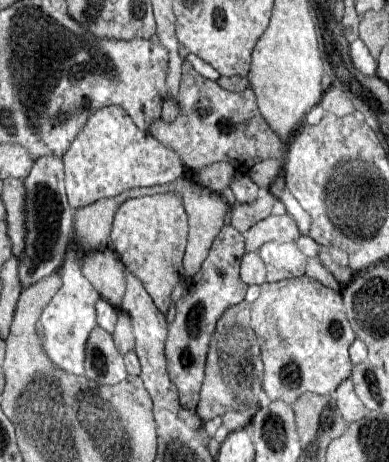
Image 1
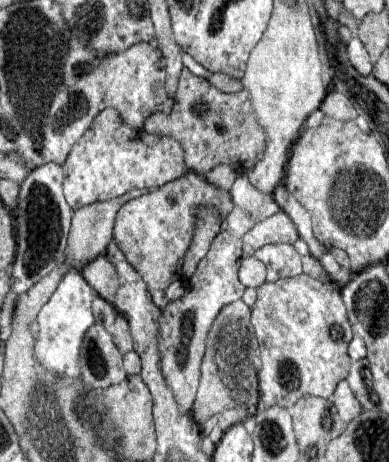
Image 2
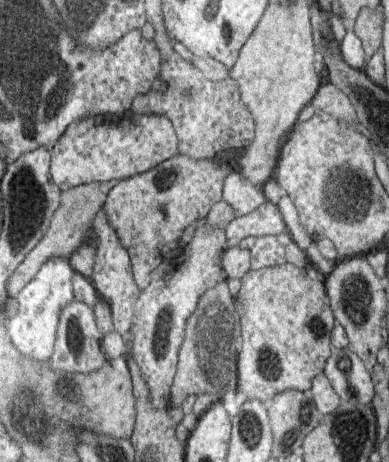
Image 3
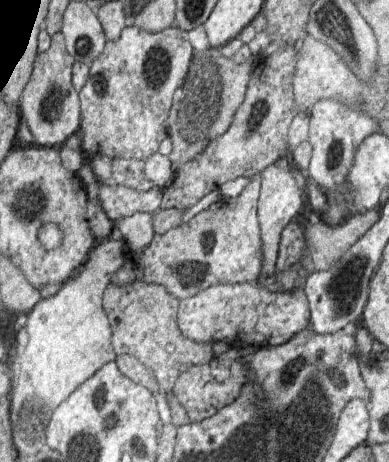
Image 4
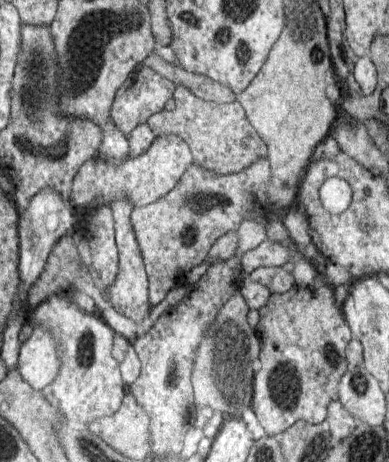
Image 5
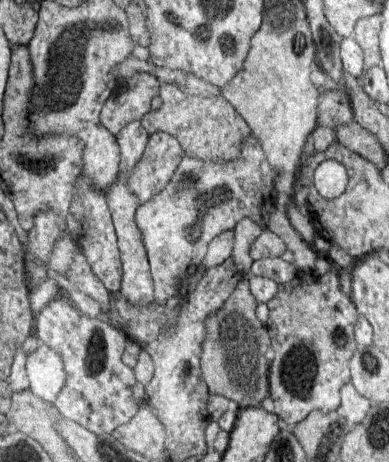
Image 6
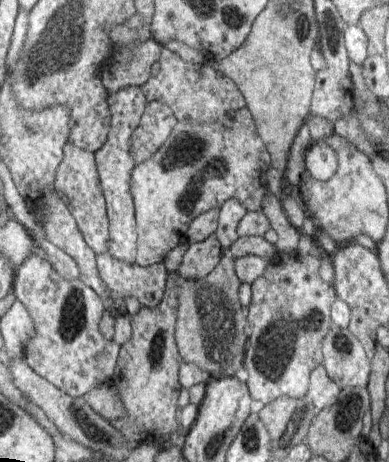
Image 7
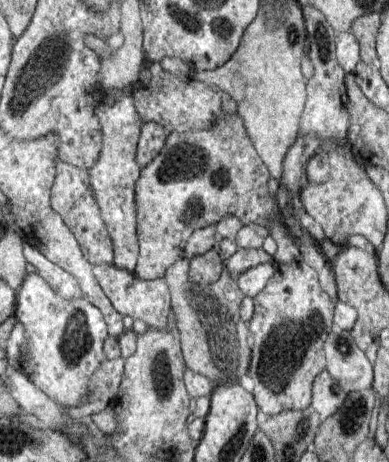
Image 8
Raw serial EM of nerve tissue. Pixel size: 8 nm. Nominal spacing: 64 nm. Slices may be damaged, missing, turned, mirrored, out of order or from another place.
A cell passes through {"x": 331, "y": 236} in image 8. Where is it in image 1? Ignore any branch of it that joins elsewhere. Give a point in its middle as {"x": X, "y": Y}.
{"x": 339, "y": 171}

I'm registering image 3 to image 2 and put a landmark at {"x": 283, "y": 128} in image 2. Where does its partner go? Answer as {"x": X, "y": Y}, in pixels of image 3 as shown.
{"x": 275, "y": 117}

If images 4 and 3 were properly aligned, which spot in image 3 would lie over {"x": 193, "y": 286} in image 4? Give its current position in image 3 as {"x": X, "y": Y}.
{"x": 168, "y": 162}

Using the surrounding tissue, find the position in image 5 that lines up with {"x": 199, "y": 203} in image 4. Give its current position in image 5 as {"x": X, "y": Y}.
{"x": 204, "y": 269}

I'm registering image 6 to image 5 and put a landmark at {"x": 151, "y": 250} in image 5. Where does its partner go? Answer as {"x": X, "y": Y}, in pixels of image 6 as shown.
{"x": 155, "y": 250}

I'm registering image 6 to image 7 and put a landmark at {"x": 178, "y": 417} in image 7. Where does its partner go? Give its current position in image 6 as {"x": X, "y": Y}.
{"x": 208, "y": 446}

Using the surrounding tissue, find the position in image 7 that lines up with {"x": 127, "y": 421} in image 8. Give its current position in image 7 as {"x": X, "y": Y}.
{"x": 117, "y": 405}

